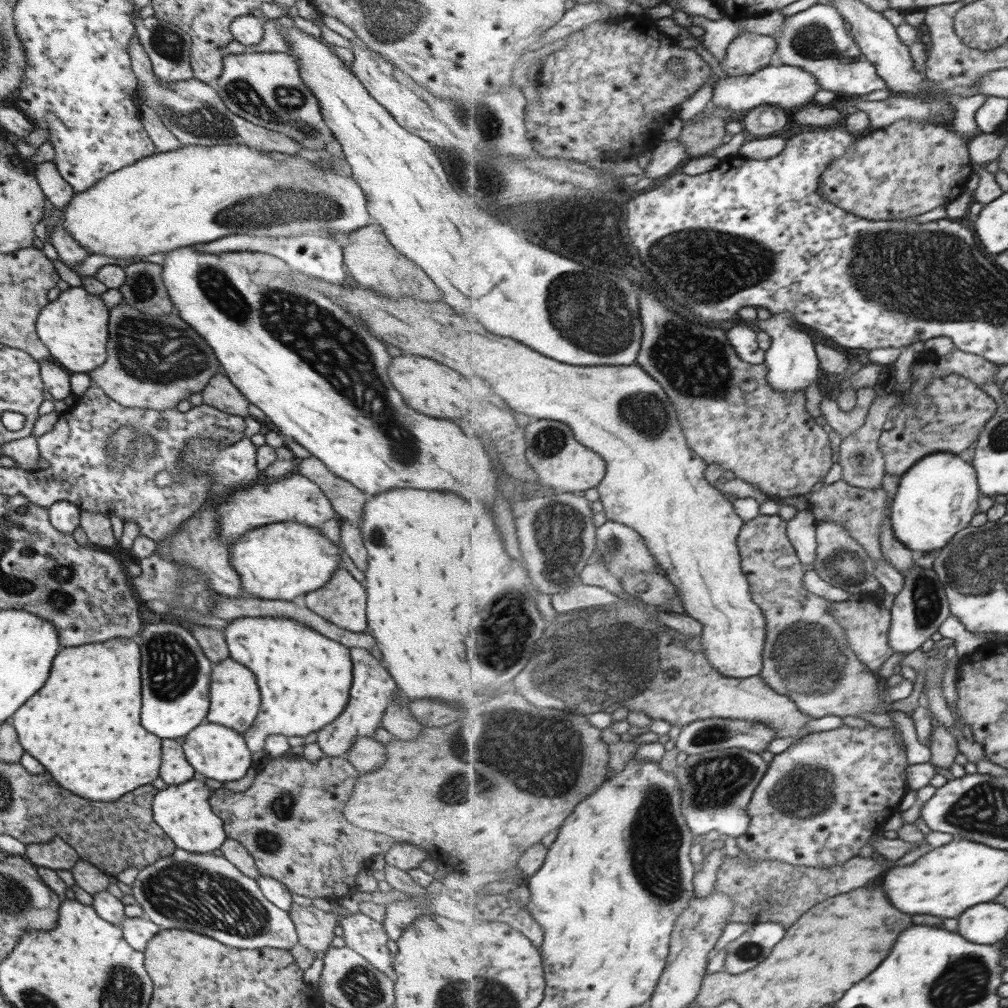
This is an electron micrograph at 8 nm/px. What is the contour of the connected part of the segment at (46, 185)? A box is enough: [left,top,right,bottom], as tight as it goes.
[33,161,75,210]

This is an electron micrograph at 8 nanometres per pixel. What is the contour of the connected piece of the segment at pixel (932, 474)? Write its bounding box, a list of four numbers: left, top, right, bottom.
[892,453,984,555]

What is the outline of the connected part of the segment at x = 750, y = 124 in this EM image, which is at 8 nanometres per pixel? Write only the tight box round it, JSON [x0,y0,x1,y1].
[744,105,790,138]

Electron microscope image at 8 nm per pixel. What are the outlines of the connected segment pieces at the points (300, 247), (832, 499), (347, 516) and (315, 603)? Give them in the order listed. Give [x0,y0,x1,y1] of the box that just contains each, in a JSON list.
[[193,234,346,286],[809,478,890,562],[296,455,370,524],[299,568,367,633]]

